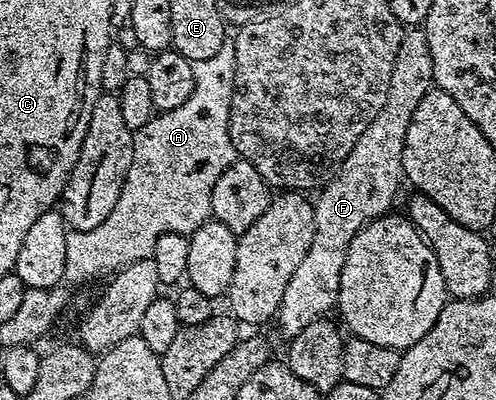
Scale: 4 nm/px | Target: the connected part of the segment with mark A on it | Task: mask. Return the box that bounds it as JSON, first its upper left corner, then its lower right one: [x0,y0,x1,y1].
[65,37,235,284]

